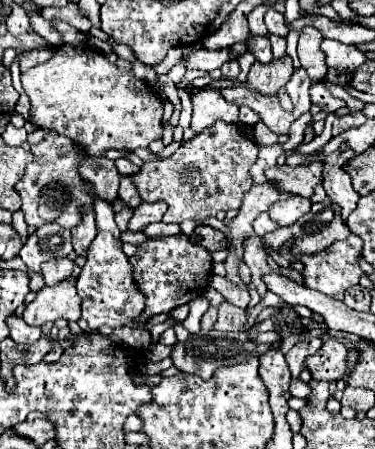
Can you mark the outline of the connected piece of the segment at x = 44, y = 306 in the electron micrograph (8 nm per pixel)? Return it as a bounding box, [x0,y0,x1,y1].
[23,278,81,326]

